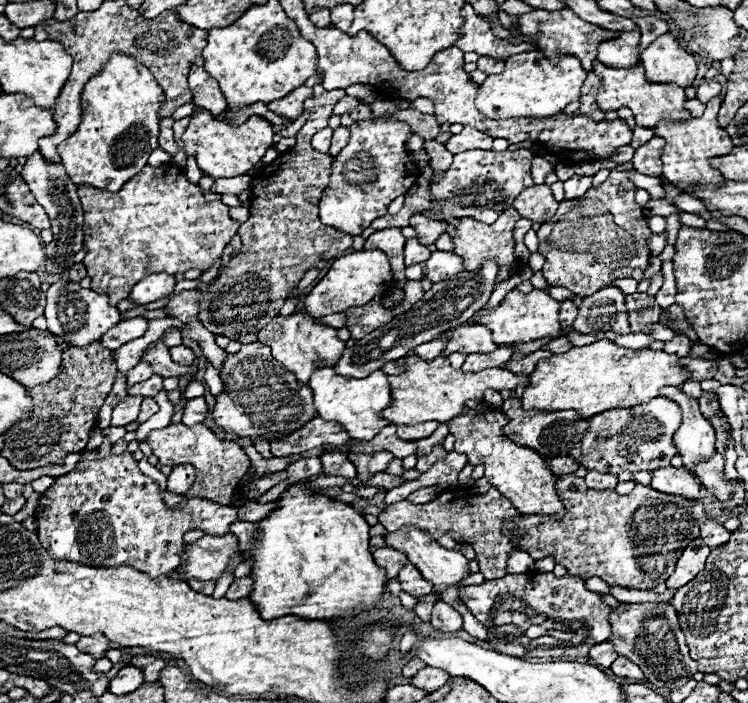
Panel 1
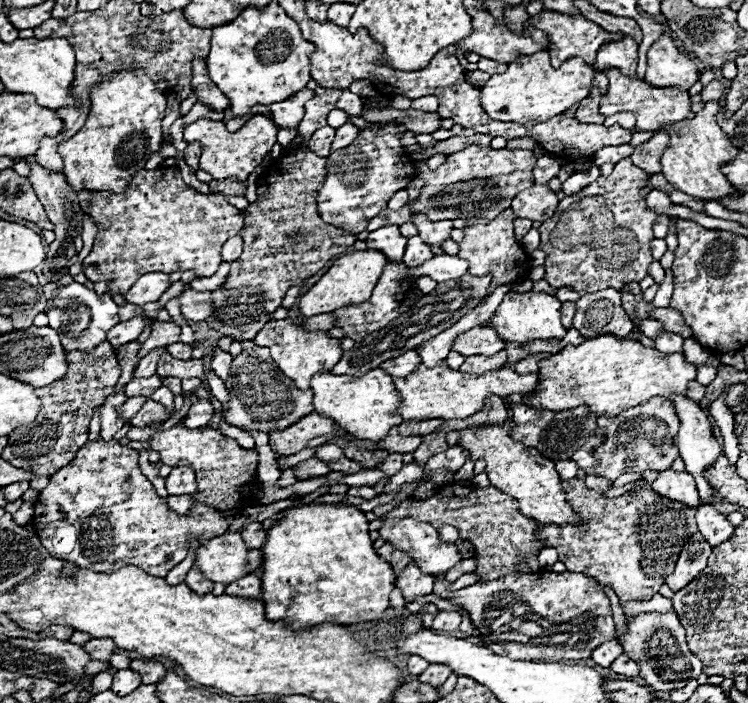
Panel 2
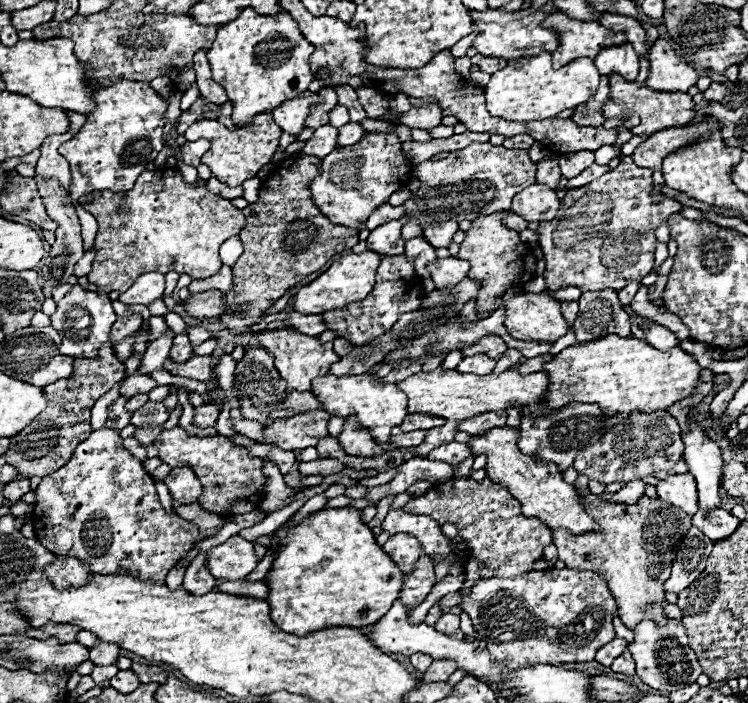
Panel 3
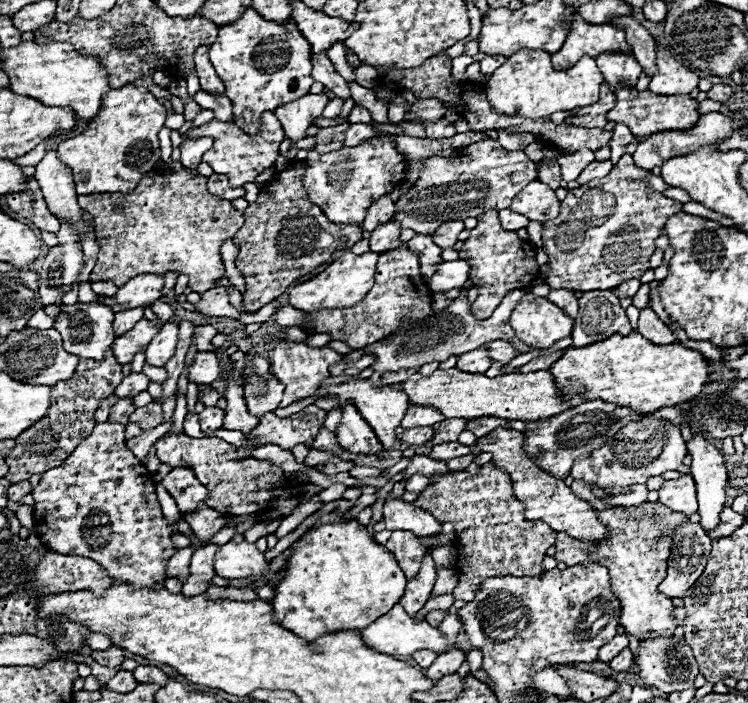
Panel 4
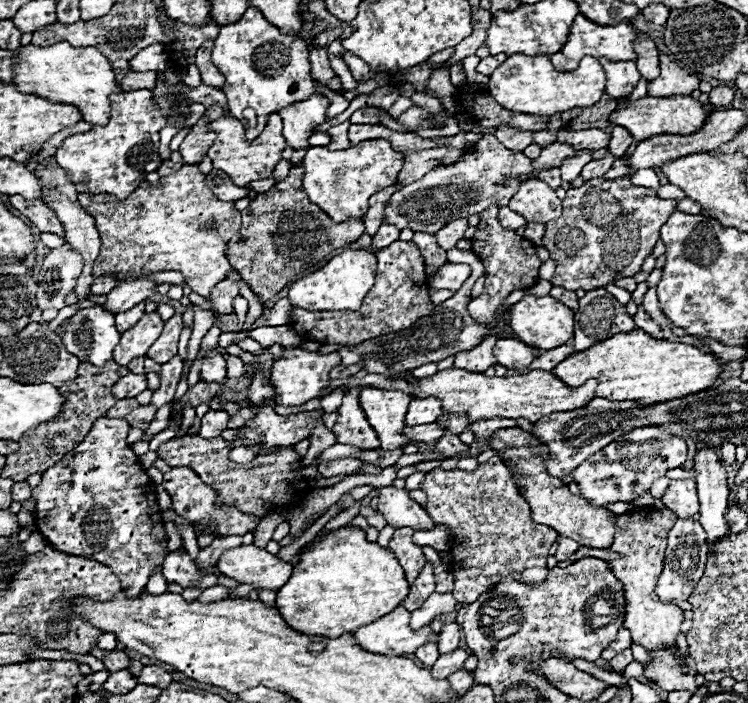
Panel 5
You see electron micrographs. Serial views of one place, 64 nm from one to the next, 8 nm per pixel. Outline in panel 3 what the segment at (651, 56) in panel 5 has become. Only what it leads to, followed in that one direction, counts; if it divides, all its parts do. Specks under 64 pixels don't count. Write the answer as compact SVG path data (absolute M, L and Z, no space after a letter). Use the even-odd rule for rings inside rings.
M602 12L598 16L598 22L614 32L624 32L628 36L628 42L634 46L636 52L640 52L638 56L648 56L648 48L646 48L646 34L644 28L640 26L638 20L630 18L630 16L620 16L620 14L610 14L610 12Z

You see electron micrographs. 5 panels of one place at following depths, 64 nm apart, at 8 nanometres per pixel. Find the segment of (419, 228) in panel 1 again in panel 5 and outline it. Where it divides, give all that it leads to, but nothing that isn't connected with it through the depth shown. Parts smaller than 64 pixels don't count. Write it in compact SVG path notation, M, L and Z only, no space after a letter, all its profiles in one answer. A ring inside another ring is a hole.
M460 218L460 220L454 220L454 222L446 224L444 228L440 228L434 236L444 250L450 250L450 248L456 248L458 240L462 240L462 234L466 228L468 228L466 218Z

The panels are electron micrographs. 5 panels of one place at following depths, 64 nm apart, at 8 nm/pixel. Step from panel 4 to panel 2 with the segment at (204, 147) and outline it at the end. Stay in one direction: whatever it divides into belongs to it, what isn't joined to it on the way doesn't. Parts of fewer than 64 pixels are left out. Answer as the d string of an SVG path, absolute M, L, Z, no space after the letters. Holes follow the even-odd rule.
M188 144L188 148L186 148L184 160L186 160L186 164L190 166L190 170L192 170L192 172L196 172L196 170L198 170L198 156L200 156L200 152L202 152L200 144Z

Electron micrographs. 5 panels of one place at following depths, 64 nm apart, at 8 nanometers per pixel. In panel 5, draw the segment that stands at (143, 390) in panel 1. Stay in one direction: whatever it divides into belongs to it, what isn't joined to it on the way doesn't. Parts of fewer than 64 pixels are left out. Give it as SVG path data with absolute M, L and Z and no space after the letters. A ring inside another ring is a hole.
M126 374L122 376L114 388L112 388L112 394L120 400L120 398L134 398L138 396L142 390L146 390L146 376L144 374Z

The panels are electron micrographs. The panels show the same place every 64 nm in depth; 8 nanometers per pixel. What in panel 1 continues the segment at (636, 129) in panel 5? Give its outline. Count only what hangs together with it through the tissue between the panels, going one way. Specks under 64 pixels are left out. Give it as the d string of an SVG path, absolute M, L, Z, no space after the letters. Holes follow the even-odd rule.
M594 60L594 74L602 80L602 88L598 90L598 106L604 112L628 106L634 112L636 124L644 128L654 128L656 122L660 120L690 118L690 112L684 108L684 102L686 102L684 88L676 84L654 84L646 80L644 68L640 64L636 64L634 68L606 68L604 64L598 64L598 60Z

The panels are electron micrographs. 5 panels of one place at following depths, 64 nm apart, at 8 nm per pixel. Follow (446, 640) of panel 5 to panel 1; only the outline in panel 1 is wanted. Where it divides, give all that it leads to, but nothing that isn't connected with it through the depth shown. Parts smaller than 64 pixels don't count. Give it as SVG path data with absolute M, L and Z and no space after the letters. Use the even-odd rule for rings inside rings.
M438 600L432 608L432 626L442 632L456 632L462 628L462 616L446 602Z

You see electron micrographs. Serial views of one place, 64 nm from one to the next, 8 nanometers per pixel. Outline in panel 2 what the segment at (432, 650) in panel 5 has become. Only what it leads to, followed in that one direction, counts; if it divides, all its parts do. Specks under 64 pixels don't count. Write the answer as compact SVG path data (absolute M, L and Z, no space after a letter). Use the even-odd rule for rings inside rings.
M410 656L406 670L408 670L408 674L418 676L426 666L428 666L428 664L426 664L426 660L424 660L424 658L420 658L420 656Z

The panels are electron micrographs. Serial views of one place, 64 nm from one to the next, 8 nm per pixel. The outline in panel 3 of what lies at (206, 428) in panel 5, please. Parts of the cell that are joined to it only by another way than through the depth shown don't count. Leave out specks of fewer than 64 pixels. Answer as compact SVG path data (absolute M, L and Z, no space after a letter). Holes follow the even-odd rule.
M202 404L202 406L196 406L194 408L194 420L192 424L194 426L200 426L200 428L212 428L216 426L216 420L218 420L218 408L214 404Z

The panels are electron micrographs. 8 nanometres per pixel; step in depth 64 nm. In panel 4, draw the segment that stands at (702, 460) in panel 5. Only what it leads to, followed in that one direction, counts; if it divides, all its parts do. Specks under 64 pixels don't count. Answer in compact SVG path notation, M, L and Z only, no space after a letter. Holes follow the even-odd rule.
M694 436L692 440L688 440L686 448L692 458L690 474L698 486L698 512L702 516L700 524L702 528L712 530L720 524L718 514L726 502L728 468L720 450L702 436Z

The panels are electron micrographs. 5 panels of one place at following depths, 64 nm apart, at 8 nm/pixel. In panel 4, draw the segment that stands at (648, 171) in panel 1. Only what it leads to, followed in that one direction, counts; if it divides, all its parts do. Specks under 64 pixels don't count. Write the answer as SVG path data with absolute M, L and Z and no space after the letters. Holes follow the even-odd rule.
M710 112L710 114L702 114L698 124L686 132L658 132L654 136L648 136L646 140L642 140L636 148L636 152L632 154L634 158L634 164L638 168L644 168L644 170L652 170L654 166L660 166L664 164L668 158L674 158L674 156L682 156L682 154L688 154L688 152L694 152L702 146L710 146L710 144L718 144L720 140L724 140L728 134L732 132L732 120L720 112Z

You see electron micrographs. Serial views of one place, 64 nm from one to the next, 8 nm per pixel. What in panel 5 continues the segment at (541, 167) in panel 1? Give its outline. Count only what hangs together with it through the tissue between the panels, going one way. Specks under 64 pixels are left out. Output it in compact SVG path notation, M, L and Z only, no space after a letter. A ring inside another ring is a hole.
M550 168L550 170L546 170L546 172L540 172L538 178L540 178L540 180L546 180L546 184L550 184L554 190L560 188L560 184L562 184L562 180L560 180L560 170L558 170L558 168Z

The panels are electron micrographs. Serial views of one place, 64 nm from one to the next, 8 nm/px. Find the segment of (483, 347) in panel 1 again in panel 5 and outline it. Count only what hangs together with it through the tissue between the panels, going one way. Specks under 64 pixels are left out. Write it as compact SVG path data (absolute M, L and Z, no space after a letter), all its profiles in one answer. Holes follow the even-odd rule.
M500 338L498 344L494 344L494 356L496 356L498 364L508 366L510 370L516 370L520 374L524 374L528 364L536 358L534 352L536 352L534 346L528 346L520 340Z

